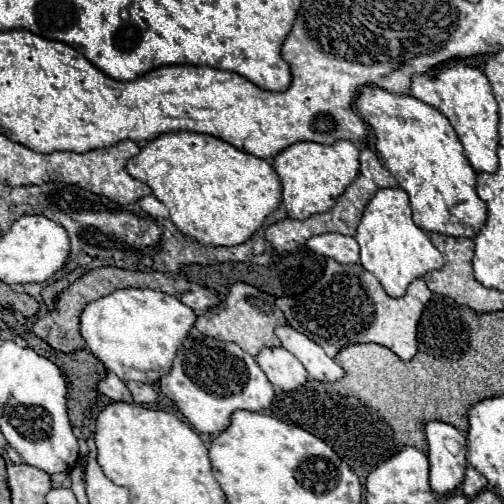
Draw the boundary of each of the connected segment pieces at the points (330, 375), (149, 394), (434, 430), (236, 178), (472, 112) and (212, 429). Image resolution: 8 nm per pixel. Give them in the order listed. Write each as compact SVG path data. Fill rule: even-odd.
M278 326L276 336L280 338L282 346L304 364L310 378L320 382L336 382L344 376L344 370L332 358L328 358L326 352L316 342L296 332L294 328Z
M128 382L126 386L132 390L134 402L136 402L136 404L154 404L156 398L158 398L158 394L156 394L156 390L154 390L152 384L144 384L144 382Z
M428 422L426 438L430 444L430 486L436 494L450 494L464 480L466 436L446 422Z
M198 132L162 134L148 142L138 156L130 158L126 168L132 178L152 188L152 194L168 208L170 220L180 232L210 246L238 246L246 242L262 226L266 216L278 208L282 198L280 176L264 158L242 152L216 136Z
M448 62L432 70L432 78L428 74L416 74L412 78L412 96L434 106L438 112L442 112L452 128L456 130L464 152L476 172L496 172L498 168L498 104L492 94L492 86L486 78L486 74L478 68L460 64L460 62Z
M198 332L182 342L170 374L160 380L160 390L178 406L188 422L204 434L224 432L236 410L260 412L270 408L274 400L274 386L248 352L238 344L220 342Z

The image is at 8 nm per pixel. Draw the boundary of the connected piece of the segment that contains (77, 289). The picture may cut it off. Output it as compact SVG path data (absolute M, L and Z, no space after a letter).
M112 266L98 268L98 270L92 270L92 272L84 274L82 278L78 278L68 290L64 290L58 296L56 306L50 310L50 314L40 318L34 324L34 328L32 328L34 334L38 338L46 340L54 350L60 350L60 352L74 352L78 348L86 348L86 342L80 334L80 312L92 300L98 300L106 294L112 294L120 288L152 288L152 290L160 290L160 292L166 292L172 296L180 296L190 288L190 282L184 276L176 278L172 274L162 274L162 272L138 272L138 270L122 270L122 268L112 268Z

